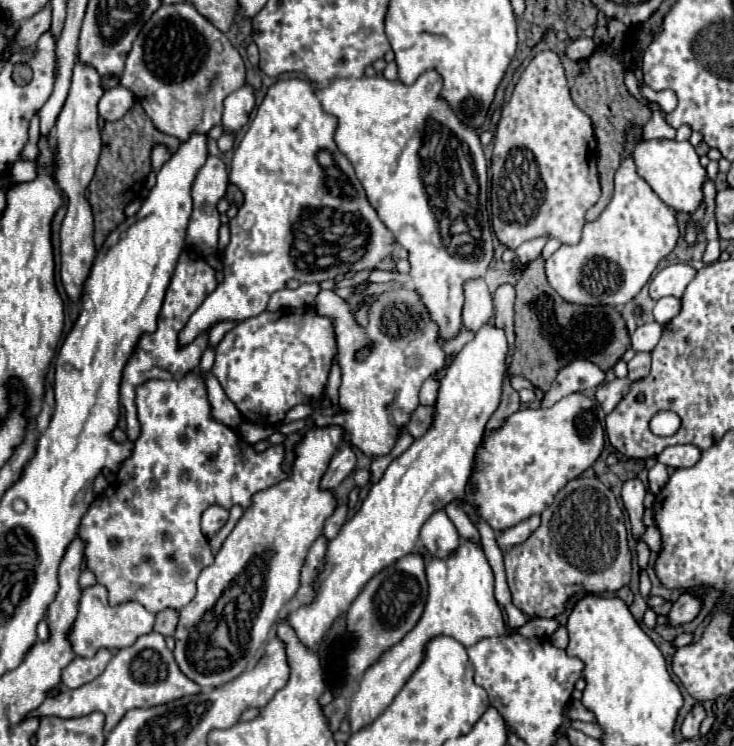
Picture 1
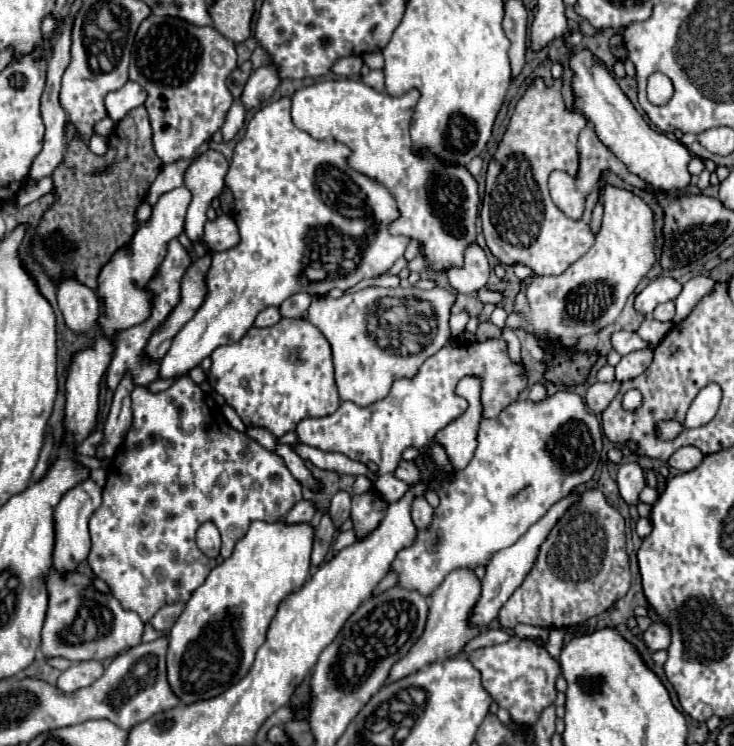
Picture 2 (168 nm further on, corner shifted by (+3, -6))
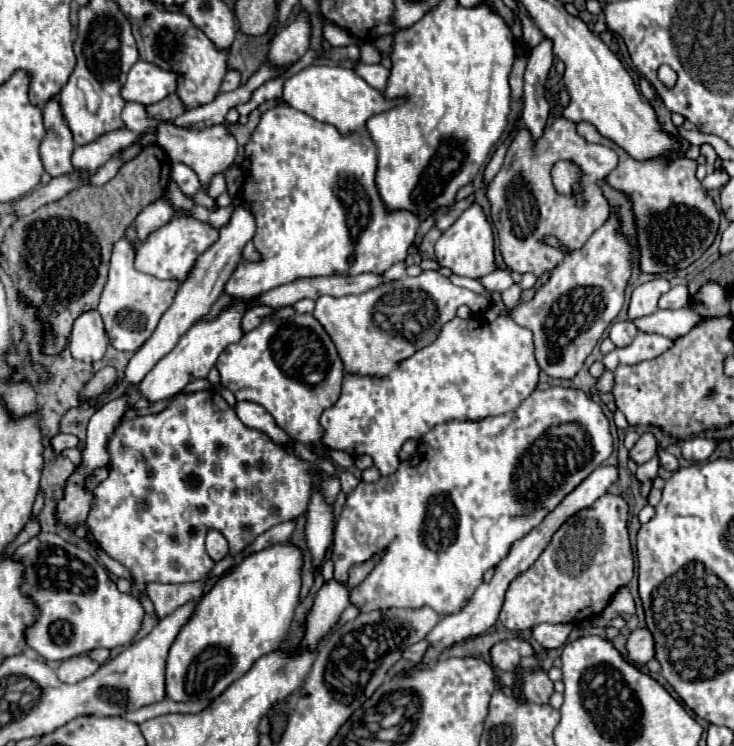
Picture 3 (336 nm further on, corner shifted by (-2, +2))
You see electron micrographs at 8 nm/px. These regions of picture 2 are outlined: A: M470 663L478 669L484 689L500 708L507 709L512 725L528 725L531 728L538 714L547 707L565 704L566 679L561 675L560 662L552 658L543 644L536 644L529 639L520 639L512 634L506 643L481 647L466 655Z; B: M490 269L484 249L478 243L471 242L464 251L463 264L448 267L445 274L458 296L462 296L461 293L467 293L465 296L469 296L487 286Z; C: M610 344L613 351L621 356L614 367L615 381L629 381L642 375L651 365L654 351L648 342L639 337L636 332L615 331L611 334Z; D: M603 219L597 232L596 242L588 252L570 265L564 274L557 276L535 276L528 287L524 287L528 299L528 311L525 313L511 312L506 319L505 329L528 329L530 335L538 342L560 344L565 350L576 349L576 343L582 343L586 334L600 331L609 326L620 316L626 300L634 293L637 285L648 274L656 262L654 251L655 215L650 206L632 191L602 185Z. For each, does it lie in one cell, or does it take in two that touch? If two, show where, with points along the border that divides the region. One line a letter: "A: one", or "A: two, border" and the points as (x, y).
A: two, border (560, 674), (555, 679), (555, 698), (553, 704)
B: one
C: two, border (648, 347), (646, 346), (620, 355)
D: one

